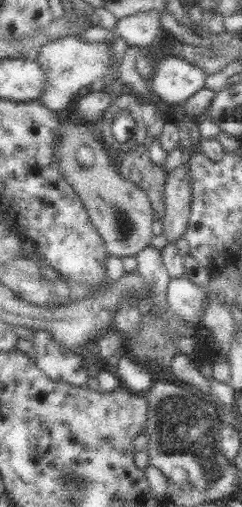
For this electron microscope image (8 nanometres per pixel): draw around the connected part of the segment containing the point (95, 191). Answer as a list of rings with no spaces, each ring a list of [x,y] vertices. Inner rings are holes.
[[[67,121],[67,131],[63,132],[58,147],[58,161],[65,176],[84,199],[94,225],[101,230],[107,240],[111,255],[138,257],[141,251],[150,247],[154,237],[154,221],[151,208],[152,199],[146,190],[130,181],[120,170],[119,155],[108,148],[99,133],[99,126],[87,123],[74,124]],[[84,145],[93,148],[96,162],[94,167],[83,167],[78,161],[78,149]]]

